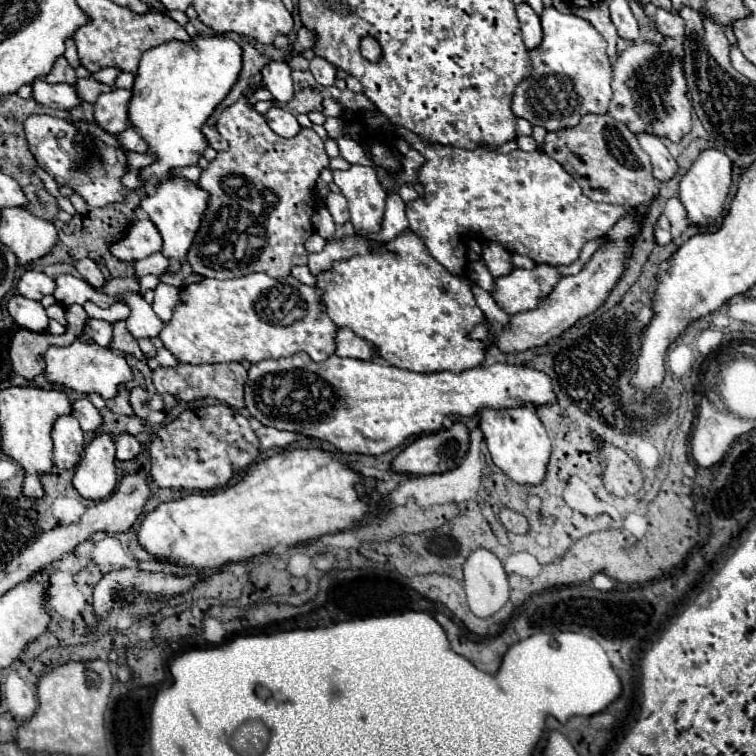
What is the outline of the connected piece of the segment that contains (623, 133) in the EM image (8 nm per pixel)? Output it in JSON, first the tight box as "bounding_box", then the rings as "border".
{"bounding_box":[545,114,659,210],"border":[[[587,114],[577,128],[549,132],[545,138],[545,152],[569,170],[583,194],[595,202],[649,210],[651,202],[659,196],[659,182],[653,178],[651,162],[641,150],[635,134],[625,124],[617,124],[609,114]]]}

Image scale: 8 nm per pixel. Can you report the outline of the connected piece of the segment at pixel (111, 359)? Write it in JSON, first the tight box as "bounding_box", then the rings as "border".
{"bounding_box":[45,340,133,400],"border":[[[75,340],[71,346],[65,346],[65,348],[51,346],[45,354],[45,362],[47,362],[45,376],[51,386],[71,388],[79,394],[99,394],[103,400],[115,398],[119,392],[119,386],[133,380],[133,370],[115,348],[83,344],[81,340]]]}

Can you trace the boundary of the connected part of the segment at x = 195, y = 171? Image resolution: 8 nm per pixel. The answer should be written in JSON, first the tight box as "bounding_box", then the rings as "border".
{"bounding_box":[173,166,201,182],"border":[[[187,166],[187,168],[181,168],[181,170],[173,170],[173,176],[185,176],[187,180],[191,182],[197,182],[199,176],[201,176],[201,168],[199,166]]]}

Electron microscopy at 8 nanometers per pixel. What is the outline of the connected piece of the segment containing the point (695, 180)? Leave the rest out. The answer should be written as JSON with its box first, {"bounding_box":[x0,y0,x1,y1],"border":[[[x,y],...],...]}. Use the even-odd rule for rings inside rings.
{"bounding_box":[679,148,733,228],"border":[[[715,148],[701,152],[701,156],[693,162],[691,170],[683,176],[683,180],[679,184],[679,200],[685,206],[689,224],[707,228],[707,226],[713,226],[715,220],[723,214],[725,198],[727,198],[727,192],[731,186],[731,170],[733,170],[733,164],[727,158],[727,154],[721,150],[715,150]]]}

